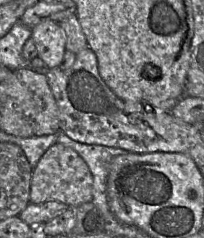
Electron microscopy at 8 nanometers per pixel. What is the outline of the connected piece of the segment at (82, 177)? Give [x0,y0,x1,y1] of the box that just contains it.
[30,142,93,207]

